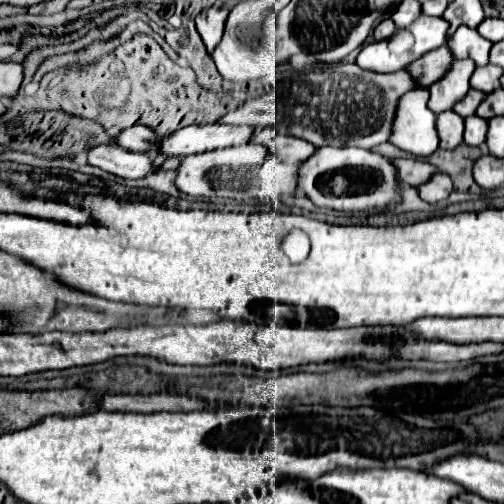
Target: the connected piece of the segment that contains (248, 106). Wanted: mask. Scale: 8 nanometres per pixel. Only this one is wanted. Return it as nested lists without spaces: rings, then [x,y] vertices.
[[[264,94],[264,96],[244,102],[230,114],[222,116],[218,122],[220,124],[238,124],[238,126],[254,126],[254,124],[274,126],[278,122],[278,112],[274,112],[274,100],[270,100],[270,96]]]

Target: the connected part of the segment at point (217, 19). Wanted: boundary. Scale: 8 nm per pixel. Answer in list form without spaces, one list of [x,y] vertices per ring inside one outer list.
[[[210,6],[210,8],[204,8],[198,16],[196,16],[196,28],[206,44],[206,50],[212,52],[218,42],[222,40],[222,34],[224,34],[224,24],[226,24],[226,18],[228,18],[228,8],[216,8],[216,6]]]

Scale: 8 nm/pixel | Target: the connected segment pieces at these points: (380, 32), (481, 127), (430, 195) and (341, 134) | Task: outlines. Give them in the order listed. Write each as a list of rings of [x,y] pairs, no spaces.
[[[386,18],[386,20],[382,20],[382,22],[374,28],[374,38],[376,38],[376,40],[386,40],[386,38],[390,38],[394,32],[396,32],[394,22],[392,22],[390,18]]]
[[[466,116],[464,118],[464,142],[468,146],[480,146],[486,136],[486,120],[480,116]]]
[[[436,172],[436,174],[432,174],[432,178],[426,184],[422,184],[418,188],[418,192],[424,202],[436,204],[436,202],[448,198],[448,194],[452,192],[452,180],[444,172]]]
[[[324,64],[310,70],[284,70],[286,74],[278,92],[280,128],[288,136],[304,138],[318,146],[356,146],[370,150],[388,142],[394,120],[394,108],[408,90],[416,88],[416,80],[404,72],[376,74],[358,68],[358,64]]]

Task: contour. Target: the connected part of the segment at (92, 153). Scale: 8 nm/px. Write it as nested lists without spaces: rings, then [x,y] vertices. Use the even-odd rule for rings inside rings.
[[[100,144],[88,150],[88,164],[96,166],[104,172],[110,172],[114,176],[120,178],[142,178],[150,172],[154,172],[152,168],[152,160],[148,154],[134,154],[134,152],[126,152],[122,148],[118,148],[116,144]]]

